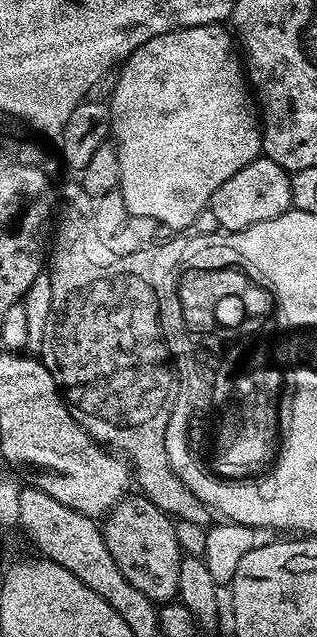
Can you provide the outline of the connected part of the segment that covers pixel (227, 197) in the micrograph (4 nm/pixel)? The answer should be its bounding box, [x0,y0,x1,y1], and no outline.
[208,155,292,233]

